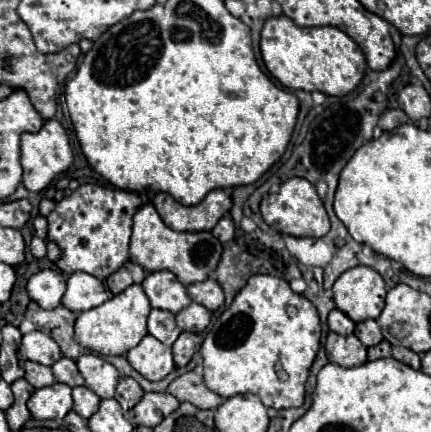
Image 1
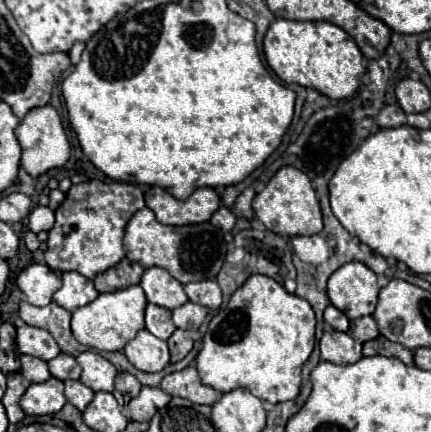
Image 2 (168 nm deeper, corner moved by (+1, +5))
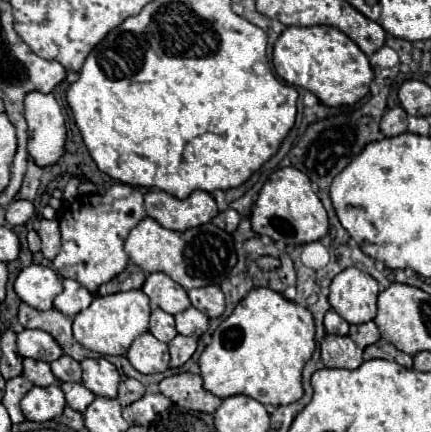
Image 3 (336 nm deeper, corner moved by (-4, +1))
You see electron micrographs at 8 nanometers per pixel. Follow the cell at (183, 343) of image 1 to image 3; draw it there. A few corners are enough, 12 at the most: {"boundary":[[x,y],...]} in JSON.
{"boundary":[[197,337],[169,343],[171,367],[181,367],[197,349]]}

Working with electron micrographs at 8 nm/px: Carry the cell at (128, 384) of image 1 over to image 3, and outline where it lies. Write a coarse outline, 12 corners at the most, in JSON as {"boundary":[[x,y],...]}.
{"boundary":[[125,377],[119,385],[121,407],[145,395],[137,379]]}

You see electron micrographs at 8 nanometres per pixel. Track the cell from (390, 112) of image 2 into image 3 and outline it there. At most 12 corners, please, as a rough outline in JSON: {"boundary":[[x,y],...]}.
{"boundary":[[401,107],[387,109],[381,133],[395,137],[407,131],[407,113]]}

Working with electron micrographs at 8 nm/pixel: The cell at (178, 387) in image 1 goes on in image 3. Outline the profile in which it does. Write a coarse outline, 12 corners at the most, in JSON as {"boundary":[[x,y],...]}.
{"boundary":[[193,373],[163,379],[159,391],[175,405],[213,413],[221,399]]}

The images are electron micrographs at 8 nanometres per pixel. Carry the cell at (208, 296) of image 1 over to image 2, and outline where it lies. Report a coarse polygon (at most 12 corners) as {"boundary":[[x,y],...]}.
{"boundary":[[214,279],[184,285],[190,301],[208,309],[222,305],[222,291]]}

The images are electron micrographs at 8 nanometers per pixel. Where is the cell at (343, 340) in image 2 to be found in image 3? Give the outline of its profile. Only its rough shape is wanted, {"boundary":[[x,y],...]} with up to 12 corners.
{"boundary":[[327,335],[321,341],[325,367],[357,369],[363,351],[349,339]]}

